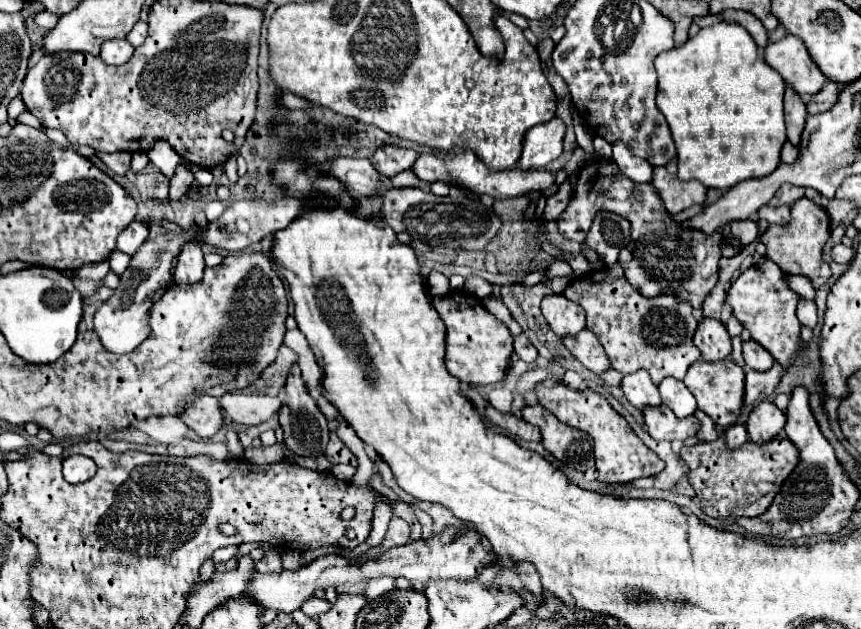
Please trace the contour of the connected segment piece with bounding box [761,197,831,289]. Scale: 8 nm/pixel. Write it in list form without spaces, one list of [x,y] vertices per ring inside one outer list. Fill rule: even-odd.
[[[807,197],[793,203],[789,225],[769,225],[767,231],[761,235],[761,241],[767,245],[767,257],[773,259],[785,273],[807,275],[813,281],[815,289],[819,289],[831,275],[829,265],[821,259],[823,245],[827,239],[829,239],[827,213],[817,203],[811,203],[811,199]]]

